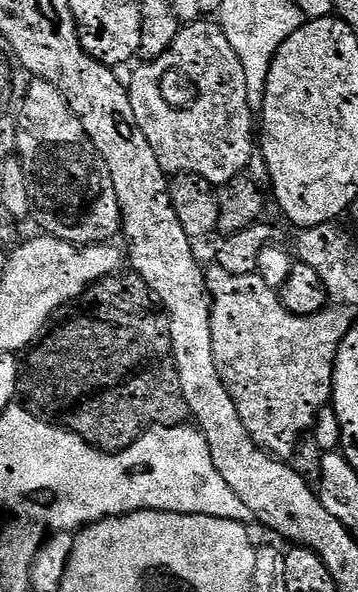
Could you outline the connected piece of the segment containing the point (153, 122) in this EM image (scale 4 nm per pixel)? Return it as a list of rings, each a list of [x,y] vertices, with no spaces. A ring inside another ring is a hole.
[[[197,21],[181,26],[178,37],[174,37],[170,49],[166,49],[166,53],[162,53],[154,60],[141,62],[141,67],[133,73],[132,80],[127,80],[126,86],[128,96],[130,97],[130,105],[134,105],[134,117],[142,129],[142,133],[146,133],[146,141],[150,141],[150,149],[154,149],[154,157],[158,157],[158,165],[162,165],[165,173],[197,175],[214,185],[223,185],[230,182],[234,177],[245,174],[249,170],[248,162],[251,161],[252,154],[255,151],[257,154],[258,151],[258,123],[257,120],[256,123],[252,120],[254,109],[248,100],[246,69],[242,69],[242,61],[238,57],[238,53],[234,53],[234,45],[230,45],[230,41],[226,37],[223,29],[220,28],[219,22],[204,22]]]

